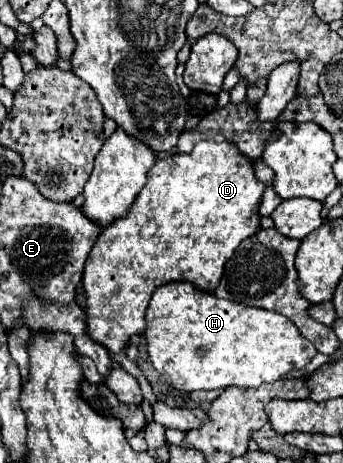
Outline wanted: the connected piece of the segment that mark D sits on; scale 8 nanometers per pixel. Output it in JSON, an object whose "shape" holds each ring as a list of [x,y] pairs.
{"shape":[[[200,141],[194,151],[190,153],[174,153],[170,155],[168,159],[158,159],[152,169],[148,171],[148,179],[146,179],[146,185],[144,189],[140,191],[140,195],[136,197],[136,201],[132,203],[132,207],[128,209],[128,213],[124,217],[118,217],[116,221],[112,221],[108,225],[108,229],[104,229],[96,241],[96,245],[92,247],[90,251],[90,257],[84,265],[84,277],[82,277],[82,289],[84,289],[84,299],[86,299],[86,307],[84,307],[84,313],[86,313],[86,325],[88,325],[88,335],[92,337],[92,341],[104,345],[110,353],[122,353],[134,335],[142,335],[146,331],[146,309],[148,309],[148,303],[150,303],[150,297],[154,293],[156,287],[160,285],[166,285],[170,281],[190,281],[194,283],[196,287],[200,287],[202,291],[208,291],[212,293],[216,289],[216,285],[220,283],[220,277],[222,277],[222,269],[224,269],[224,263],[232,257],[234,249],[242,243],[242,239],[250,237],[252,233],[256,233],[260,229],[260,215],[258,215],[258,207],[260,207],[260,199],[262,199],[262,191],[264,191],[264,183],[260,183],[256,177],[254,177],[254,171],[252,171],[252,165],[248,161],[248,157],[244,153],[240,153],[234,145],[228,145],[228,143],[214,143],[214,141]]]}

